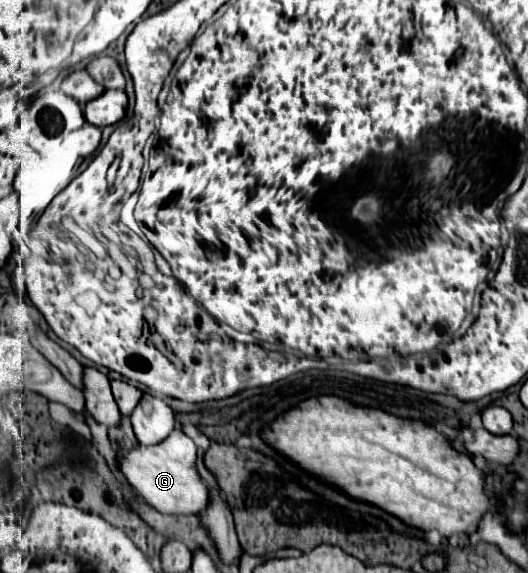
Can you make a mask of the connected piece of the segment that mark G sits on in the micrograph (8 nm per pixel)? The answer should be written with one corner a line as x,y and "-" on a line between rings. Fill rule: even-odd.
174,427
162,443
152,447
140,447
138,443
130,451
120,453
120,471
130,487
160,513
188,515
198,513
208,505
208,487
196,471
196,445
180,427

